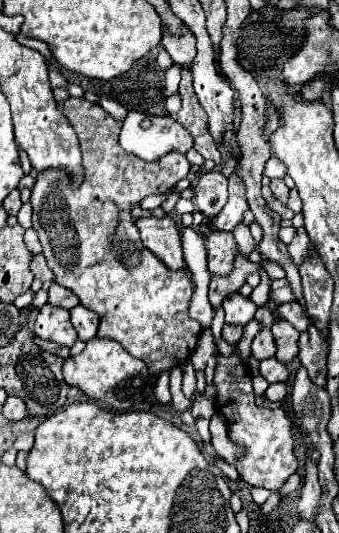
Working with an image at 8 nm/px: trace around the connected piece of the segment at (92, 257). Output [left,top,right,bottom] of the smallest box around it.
[30,97,202,375]

